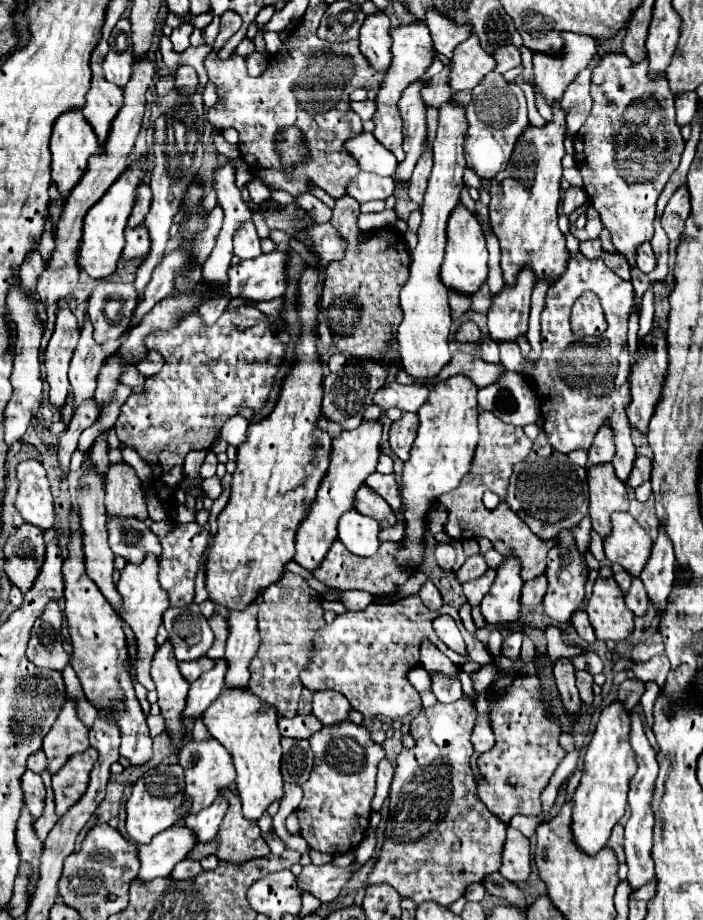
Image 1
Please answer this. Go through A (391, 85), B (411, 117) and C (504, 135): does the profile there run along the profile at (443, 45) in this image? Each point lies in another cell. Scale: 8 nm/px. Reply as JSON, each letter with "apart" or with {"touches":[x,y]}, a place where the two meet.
{"A":{"touches":[430,35]},"B":"apart","C":"apart"}

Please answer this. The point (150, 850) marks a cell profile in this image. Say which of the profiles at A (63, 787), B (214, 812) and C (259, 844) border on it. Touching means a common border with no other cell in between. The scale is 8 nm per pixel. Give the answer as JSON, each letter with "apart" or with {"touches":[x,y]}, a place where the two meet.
{"A":"apart","B":{"touches":[191,831]},"C":{"touches":[190,850]}}

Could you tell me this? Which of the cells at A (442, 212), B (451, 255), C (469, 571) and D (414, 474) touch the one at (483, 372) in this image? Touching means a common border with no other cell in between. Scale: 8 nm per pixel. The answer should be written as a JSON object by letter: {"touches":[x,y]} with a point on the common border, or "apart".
{"A":{"touches":[446,365]},"B":"apart","C":"apart","D":{"touches":[463,375]}}

